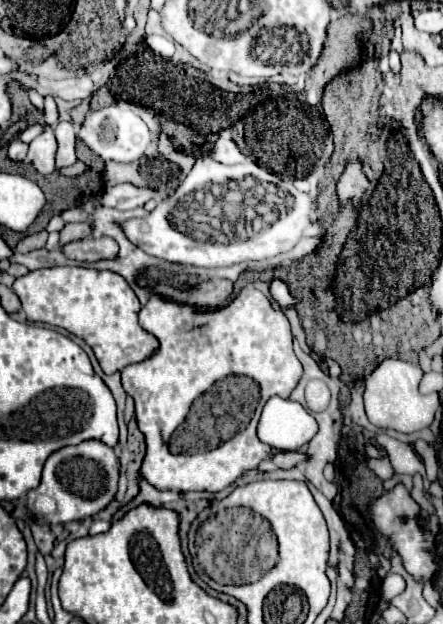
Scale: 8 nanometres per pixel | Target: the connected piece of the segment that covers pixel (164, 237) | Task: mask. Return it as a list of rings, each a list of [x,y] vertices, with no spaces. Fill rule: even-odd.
[[[201,156],[197,158],[193,170],[181,182],[181,186],[177,188],[173,196],[161,200],[157,208],[149,212],[145,218],[127,220],[121,226],[123,226],[125,236],[137,248],[141,248],[143,252],[155,258],[183,264],[183,266],[231,266],[237,262],[247,262],[247,260],[273,258],[281,252],[291,250],[301,240],[315,212],[317,212],[317,202],[313,198],[303,200],[299,190],[289,194],[283,186],[279,186],[279,182],[277,184],[275,180],[269,182],[269,172],[253,160],[241,164],[239,168],[235,166],[229,168],[215,162],[211,156]],[[193,176],[203,176],[203,186],[199,186],[197,180],[193,180]]]

